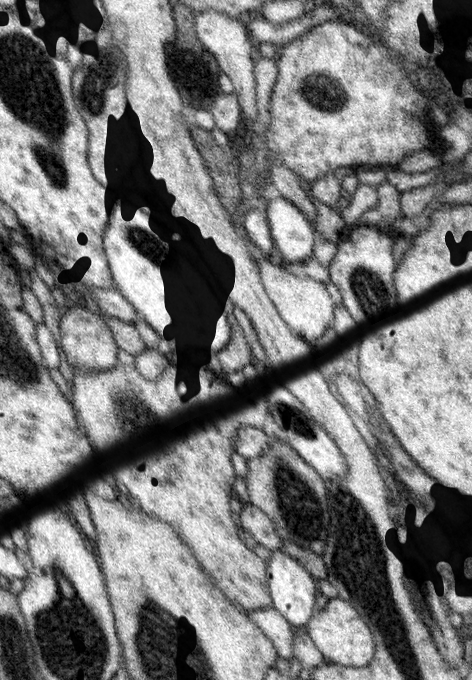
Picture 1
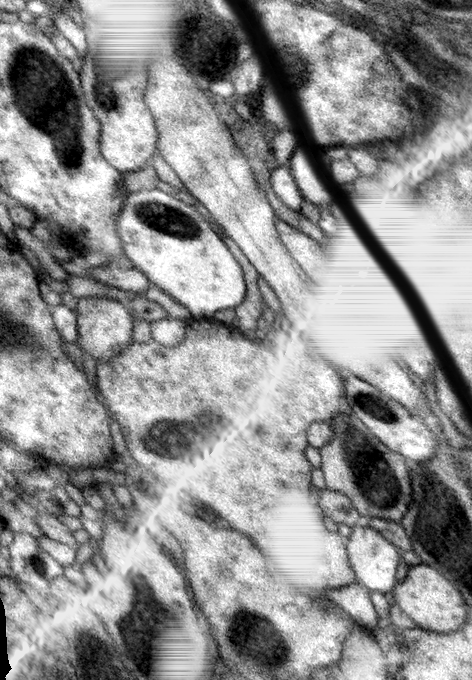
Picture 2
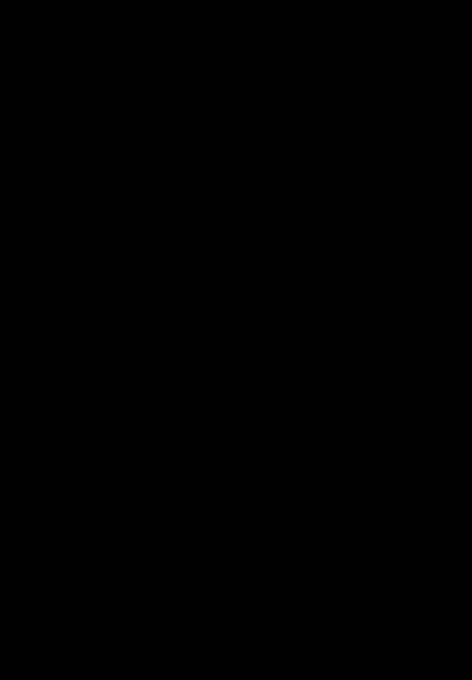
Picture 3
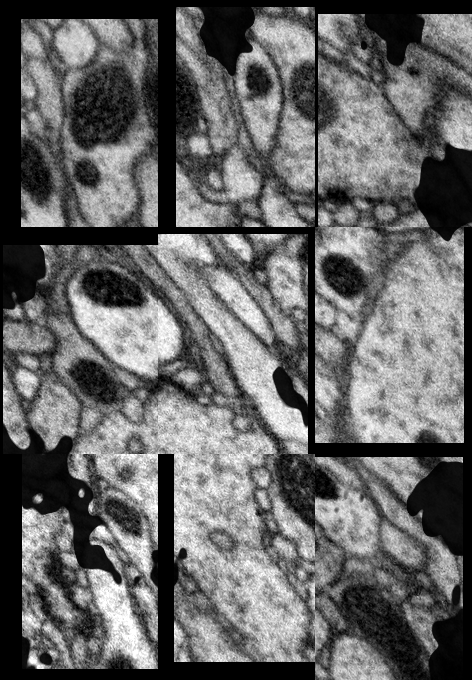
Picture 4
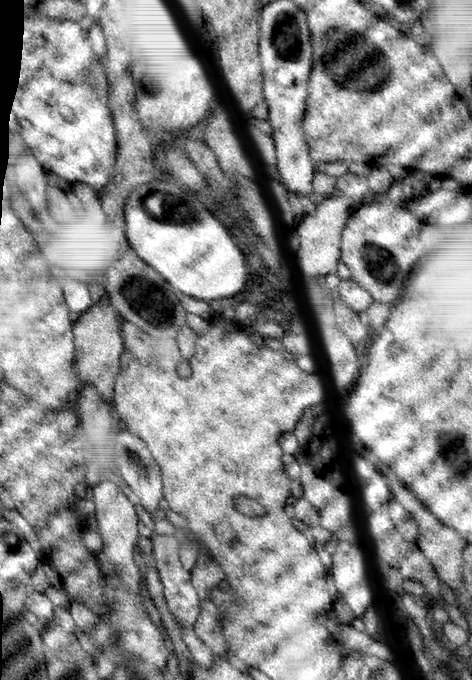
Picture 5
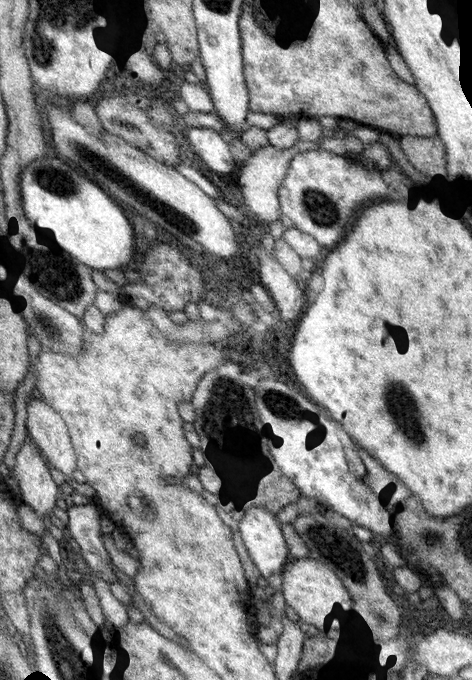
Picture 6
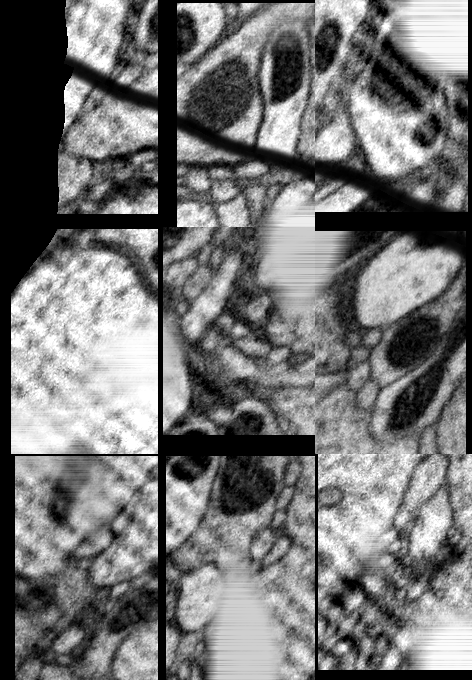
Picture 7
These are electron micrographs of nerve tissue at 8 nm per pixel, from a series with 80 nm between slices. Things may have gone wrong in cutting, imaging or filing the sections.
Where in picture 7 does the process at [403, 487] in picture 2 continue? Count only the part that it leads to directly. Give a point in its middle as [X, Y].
[244, 498]

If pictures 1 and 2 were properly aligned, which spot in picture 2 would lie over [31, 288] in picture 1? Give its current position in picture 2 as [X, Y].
[50, 279]

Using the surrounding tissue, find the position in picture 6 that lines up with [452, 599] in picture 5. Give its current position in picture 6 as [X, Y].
[407, 543]

